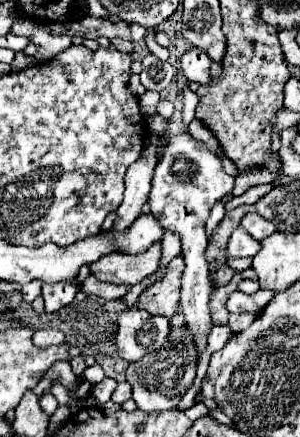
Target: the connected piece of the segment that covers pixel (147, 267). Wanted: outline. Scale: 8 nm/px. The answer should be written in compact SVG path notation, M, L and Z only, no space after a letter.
M161 244L151 246L145 254L131 256L131 254L107 254L99 258L99 262L89 266L89 272L109 284L127 284L135 286L149 274L153 274L159 268L159 256L161 256Z

